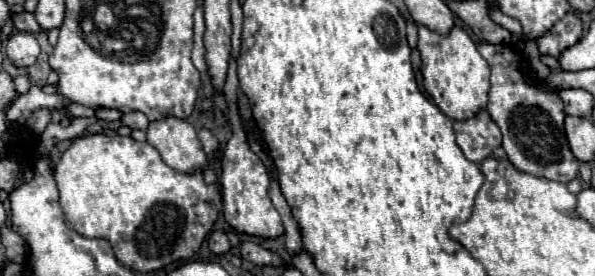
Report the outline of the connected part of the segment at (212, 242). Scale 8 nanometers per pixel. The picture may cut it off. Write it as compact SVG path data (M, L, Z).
M213 230L213 232L209 234L209 250L211 250L211 252L223 254L223 252L227 252L229 248L231 248L231 244L229 244L229 238L227 238L225 232Z

